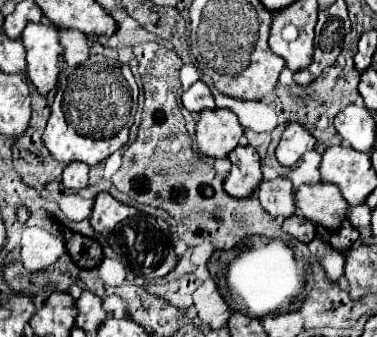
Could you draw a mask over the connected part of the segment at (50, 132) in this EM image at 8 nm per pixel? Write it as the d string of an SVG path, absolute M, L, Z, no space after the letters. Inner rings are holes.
M118 61L108 63L86 63L78 67L66 67L56 85L56 97L52 113L44 129L44 145L54 159L66 165L62 173L62 185L68 189L82 189L88 185L88 165L96 165L110 157L128 141L128 129L136 115L138 89L132 81L126 81L122 65ZM84 161L86 165L78 165Z

